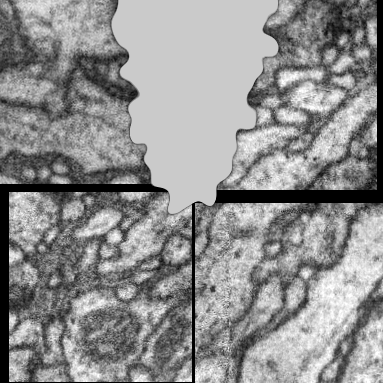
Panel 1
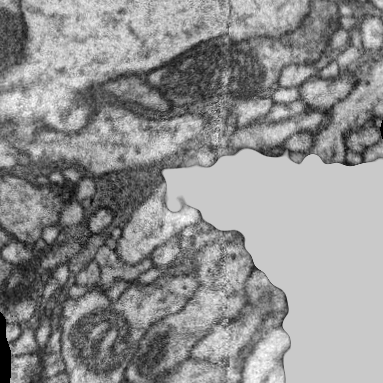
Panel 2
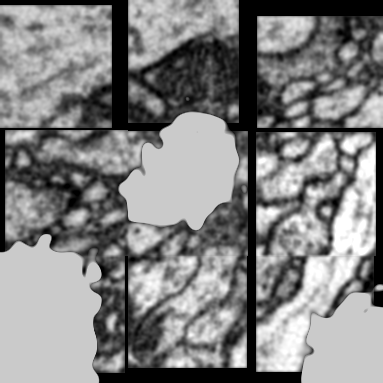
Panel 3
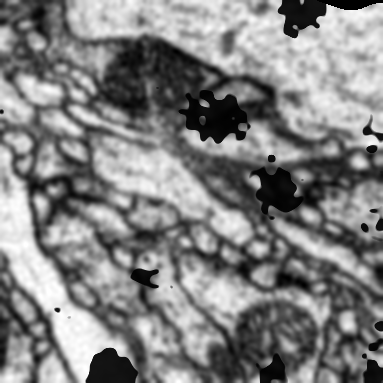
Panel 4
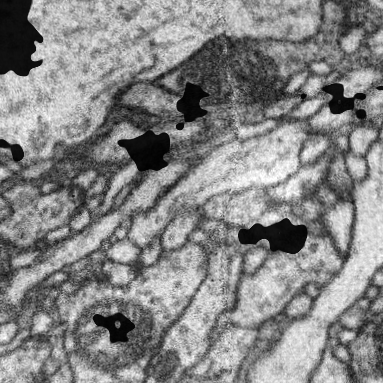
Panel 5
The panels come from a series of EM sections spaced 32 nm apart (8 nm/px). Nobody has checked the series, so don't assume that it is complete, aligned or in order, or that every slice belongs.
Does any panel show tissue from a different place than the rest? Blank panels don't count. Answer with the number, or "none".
none

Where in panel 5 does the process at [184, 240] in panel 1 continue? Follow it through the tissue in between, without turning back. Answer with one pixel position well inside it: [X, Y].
[183, 225]

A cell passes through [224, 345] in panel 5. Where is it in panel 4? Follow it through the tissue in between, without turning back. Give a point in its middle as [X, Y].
[156, 338]

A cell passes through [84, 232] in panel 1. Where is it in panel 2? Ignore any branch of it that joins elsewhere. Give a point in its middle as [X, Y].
[101, 221]

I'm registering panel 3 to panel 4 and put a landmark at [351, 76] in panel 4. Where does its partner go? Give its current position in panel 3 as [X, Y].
[24, 74]

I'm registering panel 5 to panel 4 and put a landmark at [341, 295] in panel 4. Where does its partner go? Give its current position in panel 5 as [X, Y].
[48, 296]

